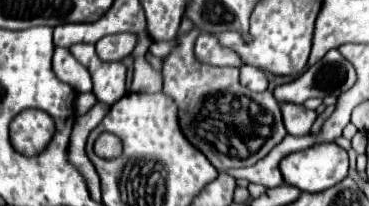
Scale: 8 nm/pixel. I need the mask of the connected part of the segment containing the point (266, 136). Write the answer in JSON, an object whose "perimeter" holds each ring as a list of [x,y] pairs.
{"perimeter":[[[195,27],[181,37],[179,45],[163,59],[163,93],[175,99],[185,137],[217,171],[251,167],[287,135],[281,119],[281,107],[269,91],[253,93],[243,89],[239,83],[239,69],[199,63],[193,55],[197,35],[199,29]]]}

